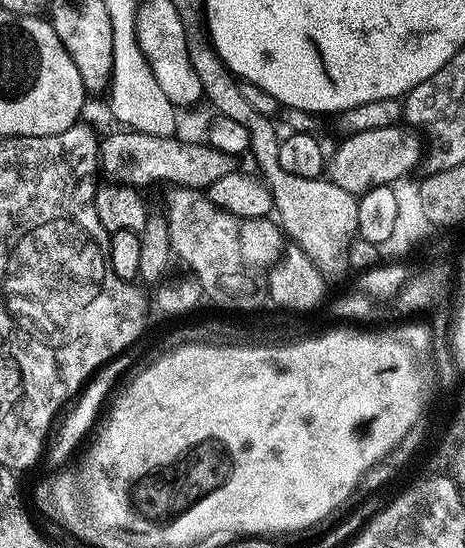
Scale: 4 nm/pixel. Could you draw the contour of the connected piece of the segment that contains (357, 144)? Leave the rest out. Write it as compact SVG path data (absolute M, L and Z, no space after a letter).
M397 125L383 127L379 131L359 131L359 135L351 135L342 140L342 145L337 150L332 150L327 161L327 177L333 181L334 185L343 187L344 191L349 191L356 195L366 193L369 189L374 189L380 185L392 186L394 181L406 178L409 172L417 163L417 159L422 158L423 151L419 149L416 137L408 133L408 128L401 129Z

